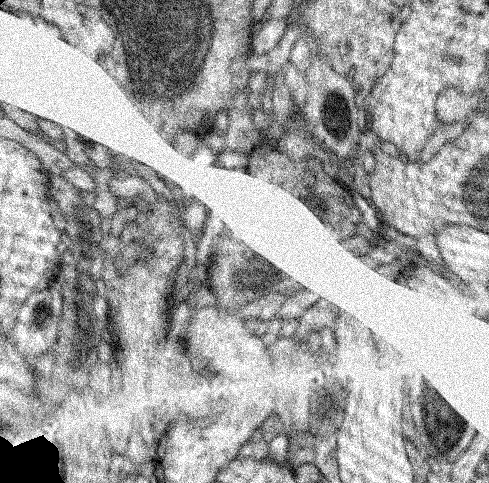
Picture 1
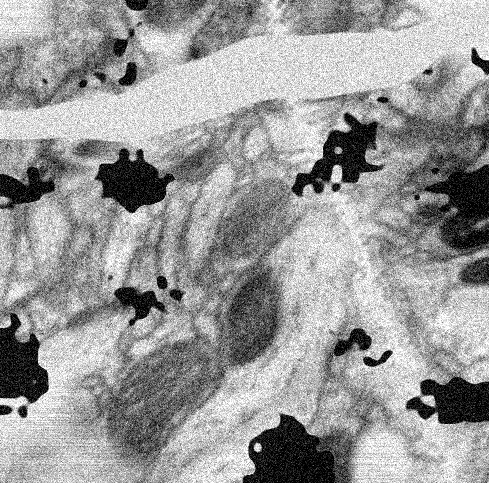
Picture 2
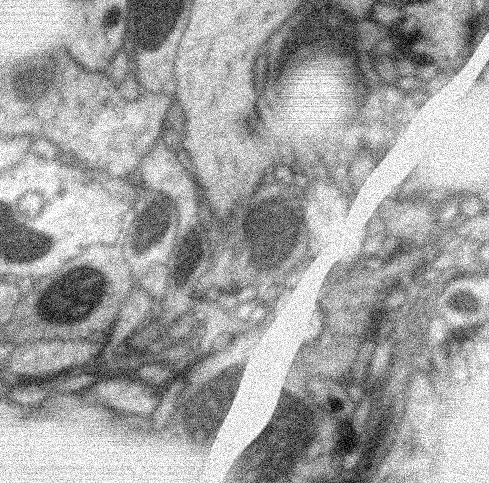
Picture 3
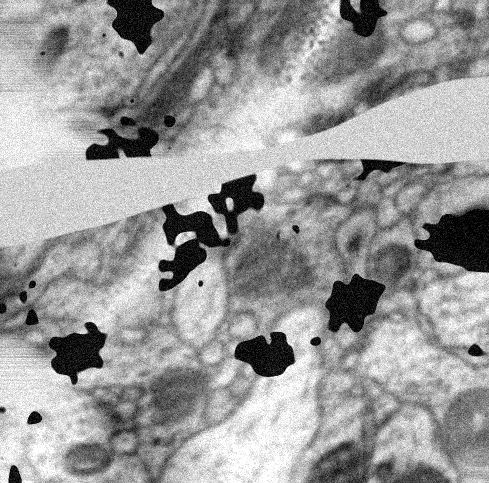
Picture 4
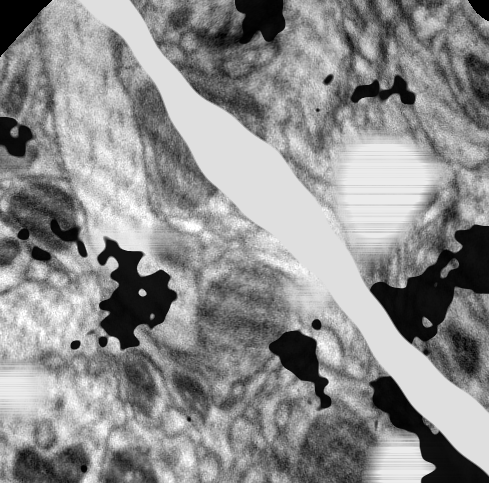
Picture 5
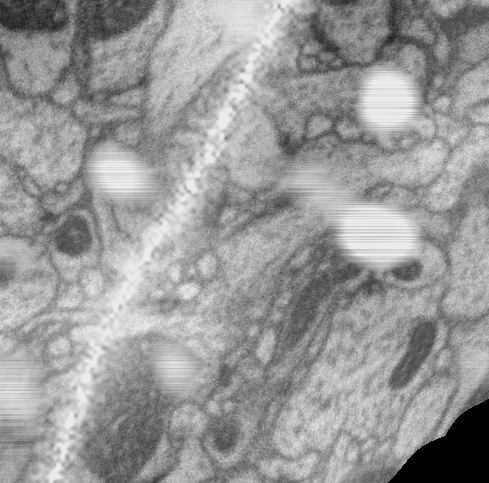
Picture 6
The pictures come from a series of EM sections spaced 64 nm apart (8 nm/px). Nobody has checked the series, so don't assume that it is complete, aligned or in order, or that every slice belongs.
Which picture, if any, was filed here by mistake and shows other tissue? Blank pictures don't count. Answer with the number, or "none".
none

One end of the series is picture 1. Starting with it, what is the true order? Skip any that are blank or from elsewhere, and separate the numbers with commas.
1, 6, 4, 3, 5, 2

